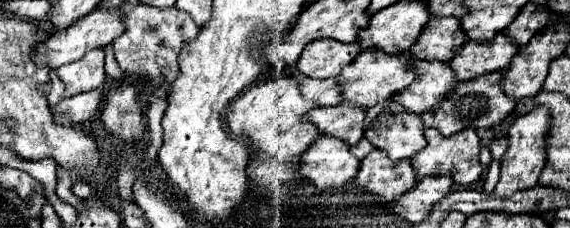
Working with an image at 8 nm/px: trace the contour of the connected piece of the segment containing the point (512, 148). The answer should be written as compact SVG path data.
M535 107L527 115L519 117L509 127L509 151L501 159L501 179L495 187L497 197L509 197L515 191L531 189L539 183L539 173L545 167L547 159L547 135L549 135L549 123L551 123L551 111L547 107Z

